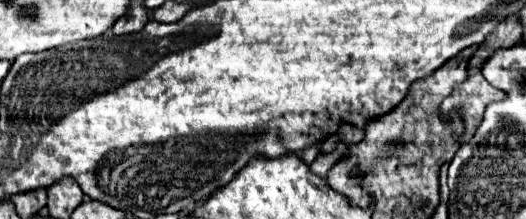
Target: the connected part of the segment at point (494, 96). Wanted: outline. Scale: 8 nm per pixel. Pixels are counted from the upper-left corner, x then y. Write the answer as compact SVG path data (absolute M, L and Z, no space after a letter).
M478 70L476 74L468 76L468 80L464 80L462 84L458 84L458 88L454 88L454 92L442 102L440 112L444 120L450 120L450 112L454 108L458 108L458 114L464 122L464 132L460 134L460 144L464 144L466 140L470 140L476 132L476 128L482 122L482 114L484 108L490 102L498 102L504 100L506 92L494 88L484 76L482 70Z

